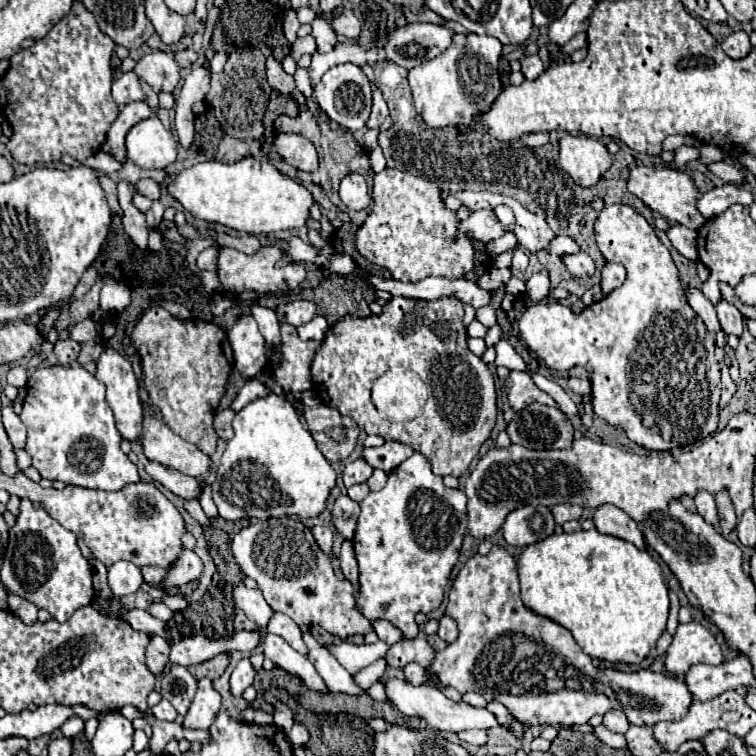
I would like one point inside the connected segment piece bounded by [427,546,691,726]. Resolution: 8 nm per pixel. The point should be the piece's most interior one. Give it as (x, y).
(532, 665)

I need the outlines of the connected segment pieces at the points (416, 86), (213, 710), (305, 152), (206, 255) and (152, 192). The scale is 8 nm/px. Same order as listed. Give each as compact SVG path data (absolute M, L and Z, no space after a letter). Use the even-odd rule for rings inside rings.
M455 34L449 50L441 52L437 58L409 70L409 86L413 92L415 110L421 114L429 128L465 128L473 124L475 116L485 114L501 92L501 82L497 74L499 56L503 44L489 36L463 36Z
M205 678L199 680L199 690L189 706L189 712L185 714L185 720L183 720L183 726L191 728L191 730L209 728L221 708L219 692L211 686L211 680L209 682L203 682L203 680Z
M277 134L275 150L281 158L285 158L297 170L315 172L319 166L315 146L299 134ZM289 136L291 136L291 140L289 140Z
M207 248L197 256L197 268L199 270L209 270L209 272L217 272L217 254L219 248Z
M143 178L143 180L139 180L139 182L137 182L137 190L139 190L143 196L151 198L151 200L159 200L159 198L161 198L159 184L157 184L155 180L151 180L151 178Z

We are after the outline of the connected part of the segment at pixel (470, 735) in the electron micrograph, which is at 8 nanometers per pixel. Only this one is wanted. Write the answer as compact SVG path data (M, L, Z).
M465 730L465 732L457 732L459 740L469 742L473 746L483 746L487 742L487 734L485 730Z

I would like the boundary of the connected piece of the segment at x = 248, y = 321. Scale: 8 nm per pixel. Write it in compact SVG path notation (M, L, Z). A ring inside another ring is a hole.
M239 316L229 330L229 342L235 354L235 368L243 378L255 378L267 366L265 338L253 316Z

